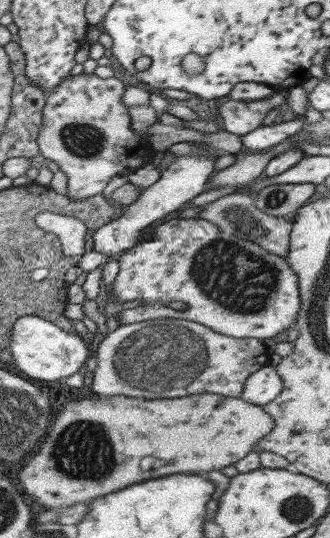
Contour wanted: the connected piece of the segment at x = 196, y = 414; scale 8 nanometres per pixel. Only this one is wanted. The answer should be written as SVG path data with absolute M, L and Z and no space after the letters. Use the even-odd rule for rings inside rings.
M214 393L190 395L178 400L140 400L126 396L82 398L66 404L58 412L50 434L42 444L42 450L34 456L34 460L28 462L18 478L22 480L20 484L26 488L30 498L40 502L42 506L48 506L48 509L60 510L75 504L88 503L98 499L98 496L106 496L142 480L175 475L176 472L212 472L232 466L258 450L260 440L276 428L276 423L263 406L249 403L242 397L232 398ZM145 456L150 458L150 468L146 472L140 466Z

